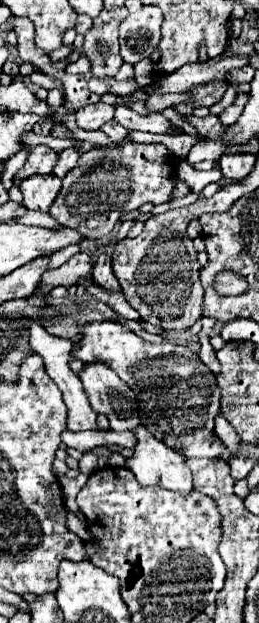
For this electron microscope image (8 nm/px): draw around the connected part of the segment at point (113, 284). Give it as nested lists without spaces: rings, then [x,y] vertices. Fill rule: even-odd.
[[[99,254],[95,258],[95,266],[93,266],[93,272],[91,272],[93,280],[103,286],[103,288],[109,288],[109,290],[119,290],[119,282],[113,274],[113,268],[111,268],[111,258],[107,254]]]

